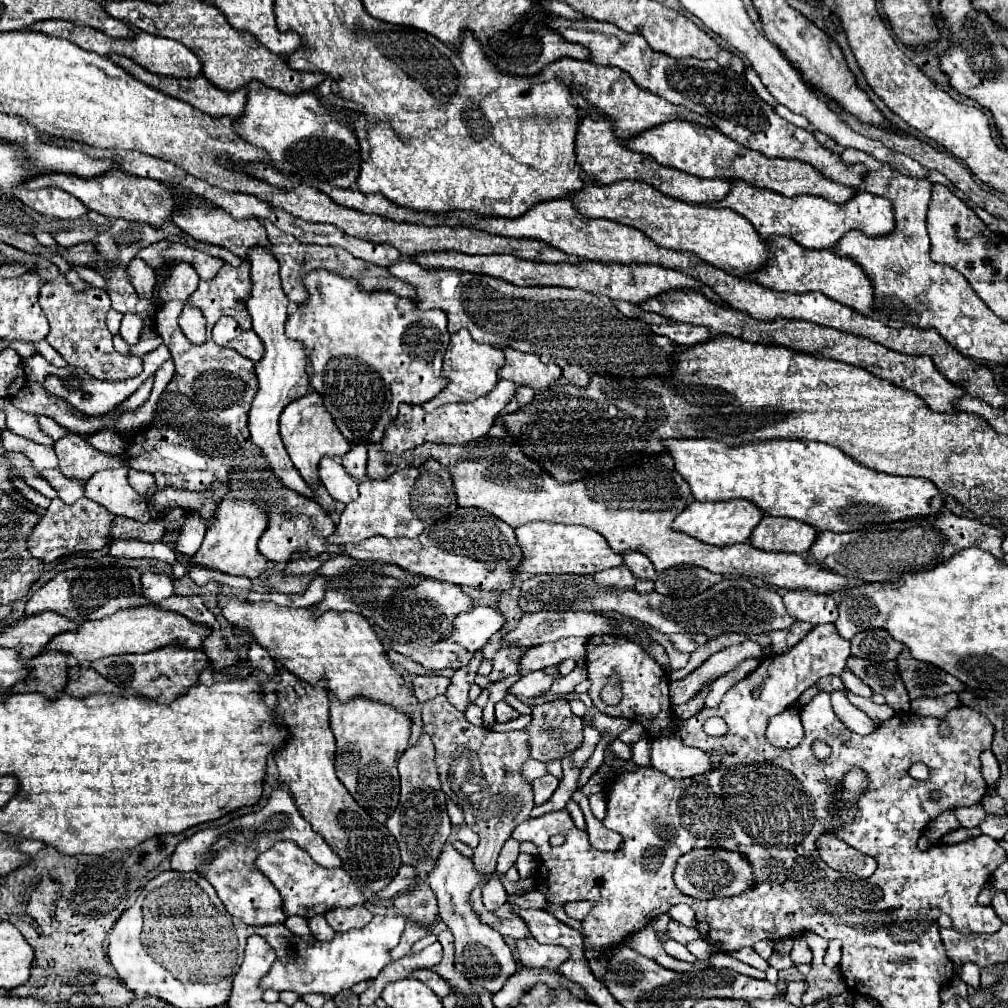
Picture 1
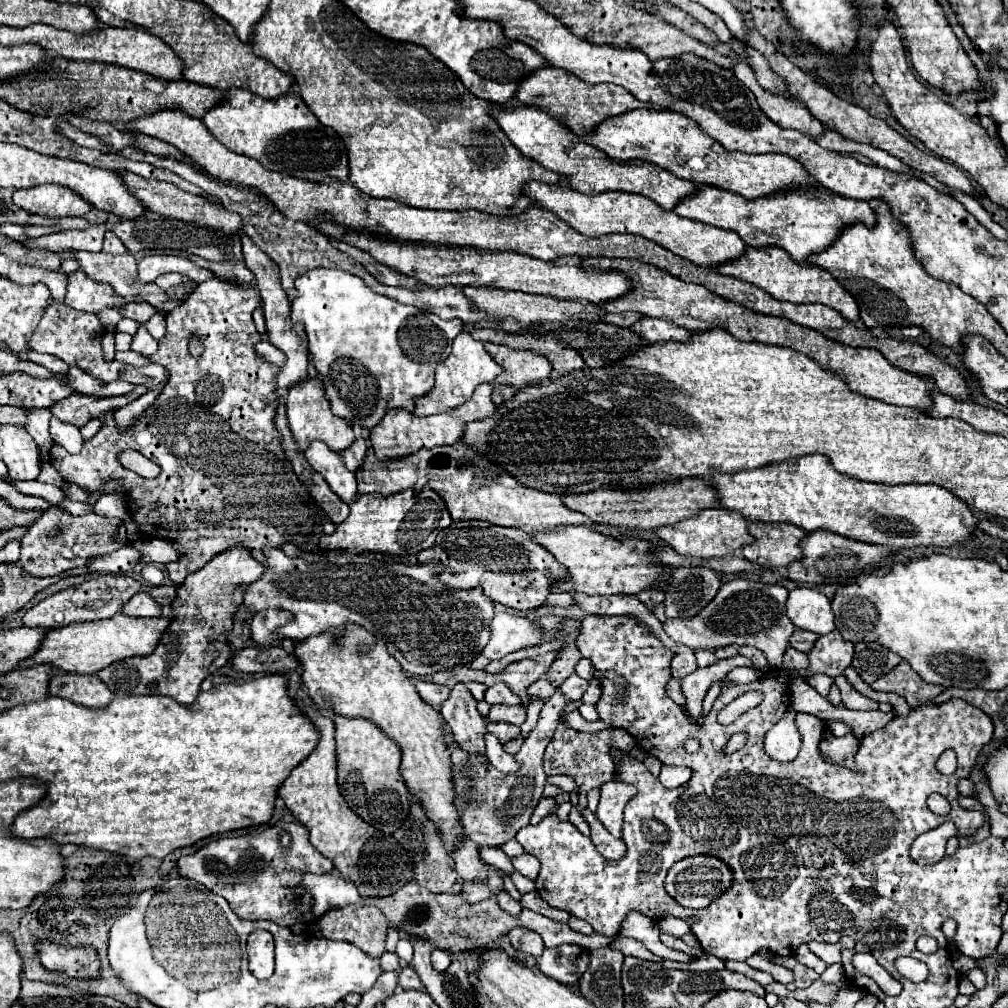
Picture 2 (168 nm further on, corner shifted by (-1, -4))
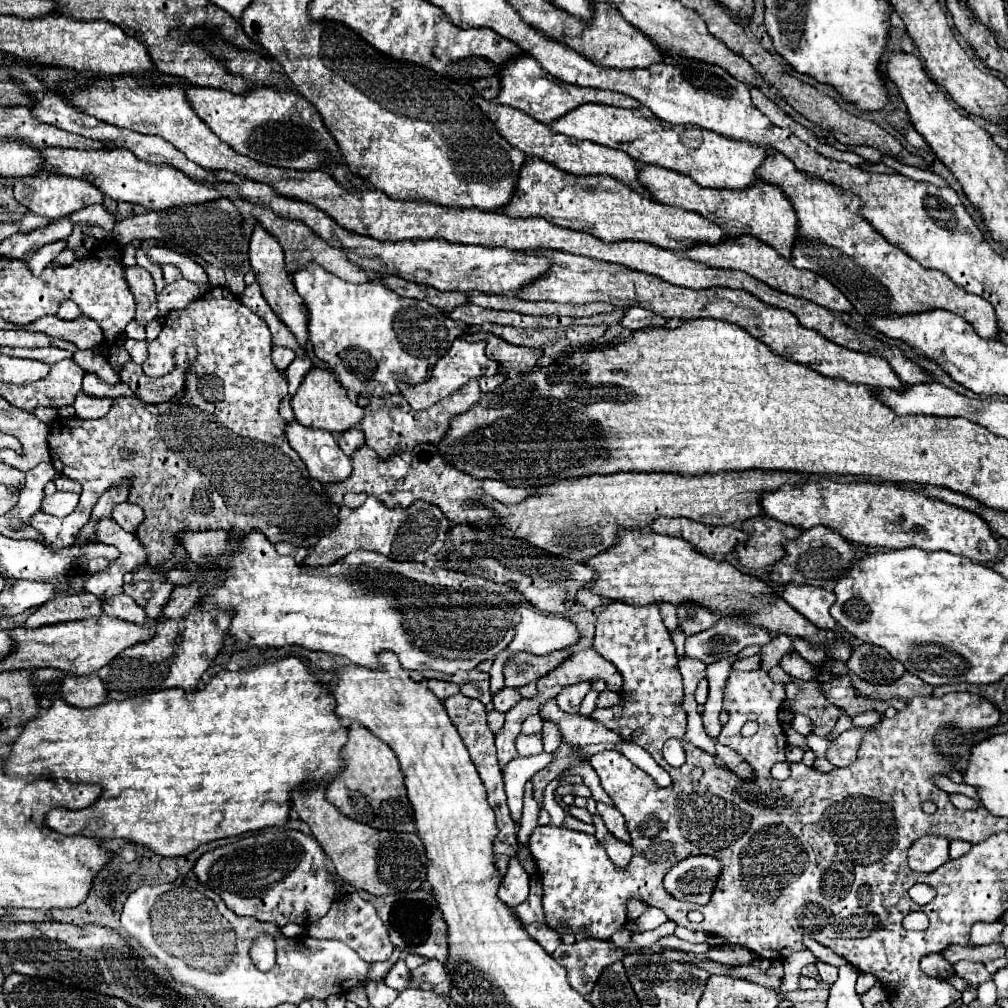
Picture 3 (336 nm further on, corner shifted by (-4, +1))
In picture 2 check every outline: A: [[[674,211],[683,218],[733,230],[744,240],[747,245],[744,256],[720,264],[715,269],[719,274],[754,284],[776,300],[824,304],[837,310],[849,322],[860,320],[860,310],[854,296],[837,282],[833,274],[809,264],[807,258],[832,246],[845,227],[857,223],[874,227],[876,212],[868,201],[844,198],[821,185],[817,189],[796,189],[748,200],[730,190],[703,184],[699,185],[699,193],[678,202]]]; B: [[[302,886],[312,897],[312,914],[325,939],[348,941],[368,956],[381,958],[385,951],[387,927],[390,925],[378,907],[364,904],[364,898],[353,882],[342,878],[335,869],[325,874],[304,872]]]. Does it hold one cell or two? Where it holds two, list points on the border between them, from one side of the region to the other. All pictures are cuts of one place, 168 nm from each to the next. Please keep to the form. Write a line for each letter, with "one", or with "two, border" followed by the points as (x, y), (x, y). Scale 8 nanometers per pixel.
A: two, border (747, 246), (779, 245), (796, 261), (806, 261)
B: two, border (363, 904), (356, 903), (332, 908), (316, 920)

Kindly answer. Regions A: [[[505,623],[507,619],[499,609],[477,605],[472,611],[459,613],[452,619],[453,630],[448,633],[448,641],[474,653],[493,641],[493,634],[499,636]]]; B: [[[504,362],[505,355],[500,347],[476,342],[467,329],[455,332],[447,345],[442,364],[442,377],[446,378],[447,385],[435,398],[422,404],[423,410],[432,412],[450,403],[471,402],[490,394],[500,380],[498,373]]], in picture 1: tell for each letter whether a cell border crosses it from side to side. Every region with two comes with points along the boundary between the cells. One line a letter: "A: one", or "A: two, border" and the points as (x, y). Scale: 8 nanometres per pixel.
A: one
B: one

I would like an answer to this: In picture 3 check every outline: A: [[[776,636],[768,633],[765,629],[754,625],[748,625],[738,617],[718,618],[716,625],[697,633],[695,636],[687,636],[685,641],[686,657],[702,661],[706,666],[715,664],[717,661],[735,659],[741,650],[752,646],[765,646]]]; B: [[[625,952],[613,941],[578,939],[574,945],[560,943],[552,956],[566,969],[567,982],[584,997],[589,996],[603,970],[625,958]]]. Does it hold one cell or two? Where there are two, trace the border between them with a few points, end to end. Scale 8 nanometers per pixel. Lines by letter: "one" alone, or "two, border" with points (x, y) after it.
A: one
B: one

